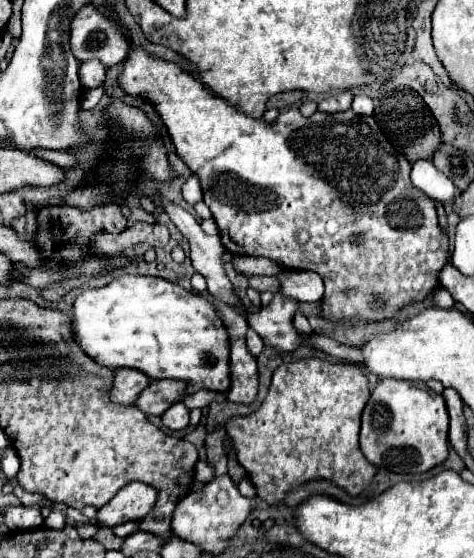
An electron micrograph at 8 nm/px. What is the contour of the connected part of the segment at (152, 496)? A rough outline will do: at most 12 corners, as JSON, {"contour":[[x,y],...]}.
{"contour":[[128,483],[98,509],[96,521],[116,527],[148,515],[158,491]]}

